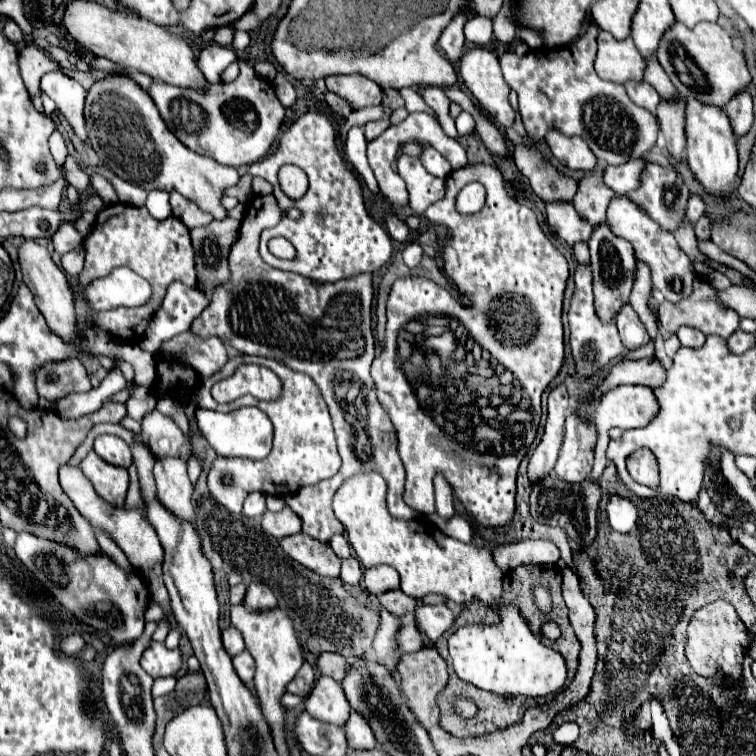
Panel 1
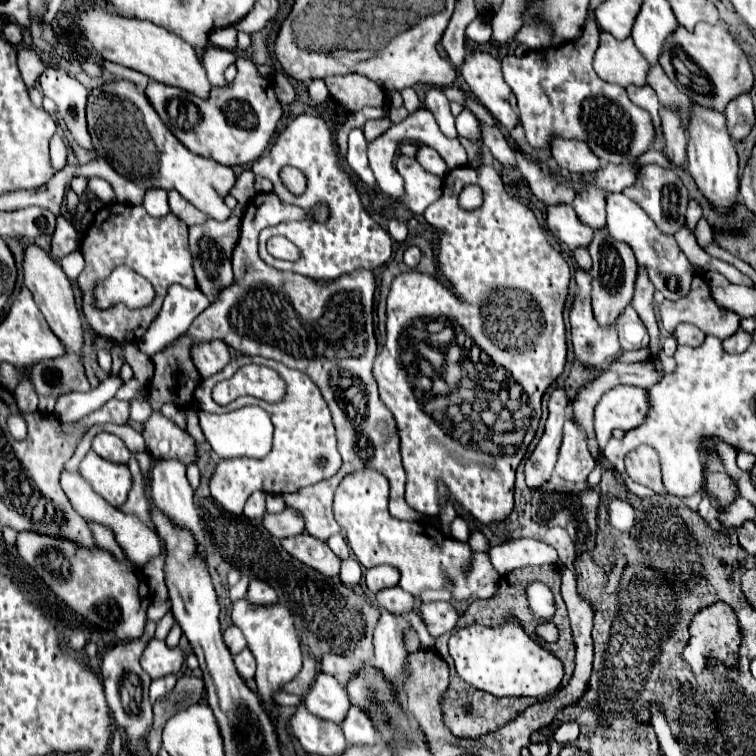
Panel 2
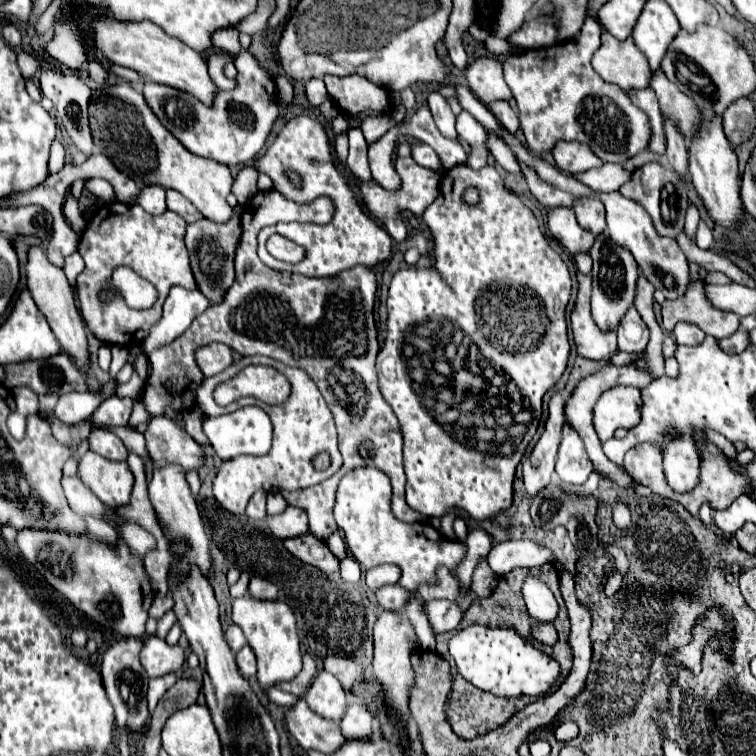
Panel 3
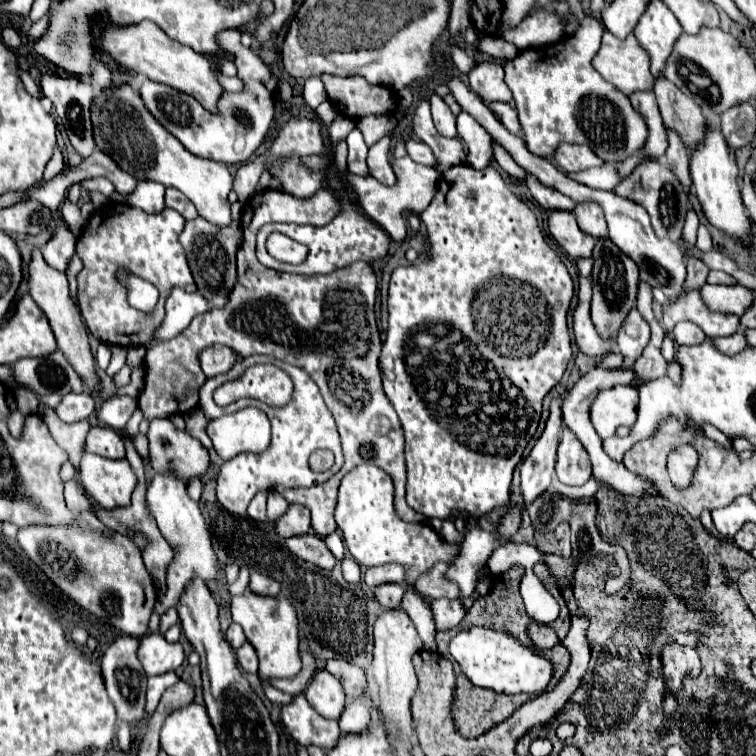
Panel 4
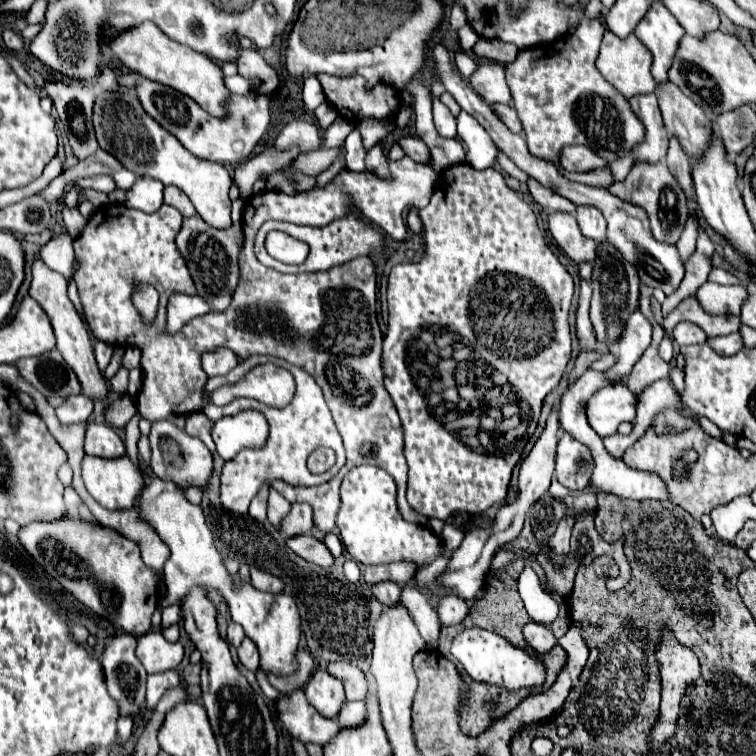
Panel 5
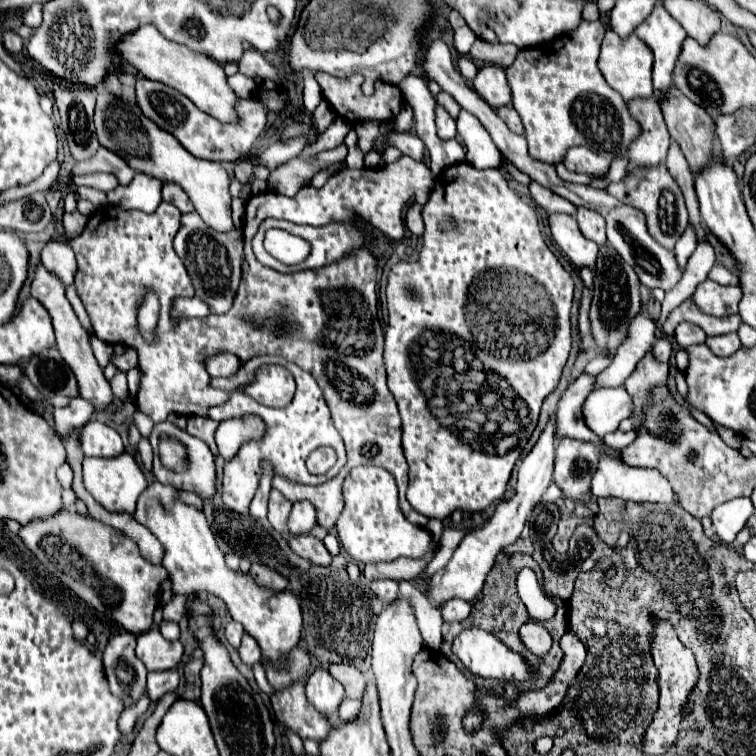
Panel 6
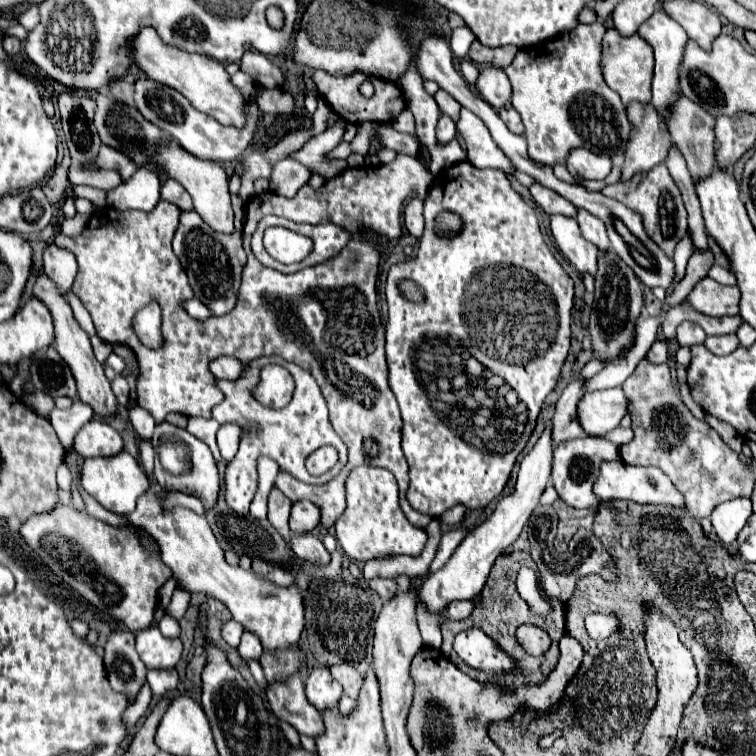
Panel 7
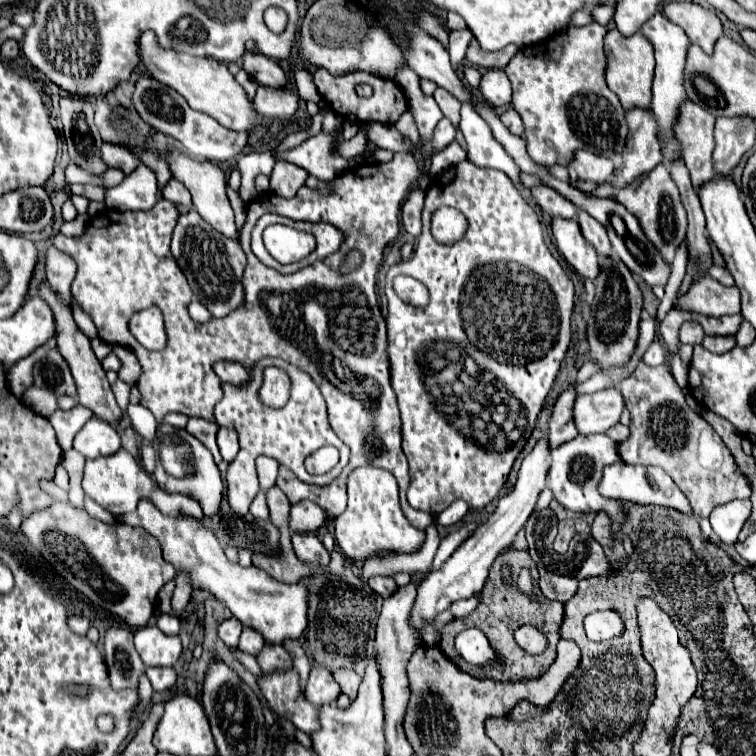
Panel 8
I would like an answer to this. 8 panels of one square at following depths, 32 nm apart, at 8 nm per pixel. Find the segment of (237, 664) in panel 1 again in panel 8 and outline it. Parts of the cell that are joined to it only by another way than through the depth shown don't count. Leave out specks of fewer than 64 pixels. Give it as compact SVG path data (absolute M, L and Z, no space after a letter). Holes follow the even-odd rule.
M244 626L238 648L244 650L244 652L248 652L248 654L252 654L252 656L256 656L262 650L262 646L264 646L264 638L260 638L260 632L256 632L254 628Z

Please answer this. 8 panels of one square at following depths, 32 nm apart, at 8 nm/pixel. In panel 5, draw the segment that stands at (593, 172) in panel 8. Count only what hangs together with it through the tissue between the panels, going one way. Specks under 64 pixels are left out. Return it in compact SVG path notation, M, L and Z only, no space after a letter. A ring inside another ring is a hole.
M566 146L560 156L560 166L572 172L590 172L606 168L608 162L596 156L596 152L592 152L588 146Z

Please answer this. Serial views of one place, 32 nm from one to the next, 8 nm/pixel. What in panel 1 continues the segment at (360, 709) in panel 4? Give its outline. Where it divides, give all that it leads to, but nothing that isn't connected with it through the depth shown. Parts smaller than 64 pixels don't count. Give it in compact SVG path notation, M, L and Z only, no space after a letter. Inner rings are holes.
M356 710L350 712L348 724L344 724L344 732L346 732L346 740L348 740L350 750L362 750L362 748L370 750L376 744L370 724Z

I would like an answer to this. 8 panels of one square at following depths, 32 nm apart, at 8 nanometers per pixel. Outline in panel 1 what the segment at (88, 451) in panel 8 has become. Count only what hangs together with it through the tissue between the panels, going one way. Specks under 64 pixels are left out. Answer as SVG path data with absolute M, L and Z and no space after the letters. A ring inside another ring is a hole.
M100 434L94 440L94 444L96 444L96 454L102 460L116 464L116 466L124 466L124 468L128 468L132 464L130 448L122 438L116 438L116 436L110 436L110 434Z

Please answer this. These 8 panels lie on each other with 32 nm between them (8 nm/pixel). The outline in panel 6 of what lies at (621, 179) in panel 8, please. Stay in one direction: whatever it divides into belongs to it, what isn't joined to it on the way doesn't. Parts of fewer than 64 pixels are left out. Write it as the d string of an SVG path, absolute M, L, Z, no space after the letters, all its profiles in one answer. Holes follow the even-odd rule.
M654 98L628 102L628 112L640 124L640 136L628 146L626 174L664 162L670 146L670 136Z

